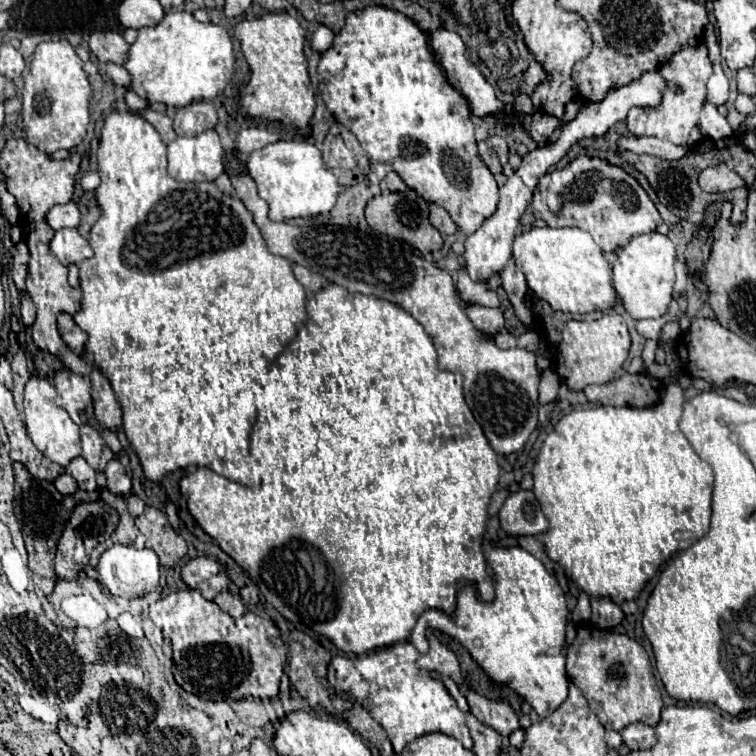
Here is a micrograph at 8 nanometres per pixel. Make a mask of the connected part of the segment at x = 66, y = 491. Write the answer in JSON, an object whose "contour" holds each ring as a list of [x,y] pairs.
{"contour":[[[67,473],[60,475],[55,480],[54,485],[63,495],[72,495],[78,488],[76,481]]]}

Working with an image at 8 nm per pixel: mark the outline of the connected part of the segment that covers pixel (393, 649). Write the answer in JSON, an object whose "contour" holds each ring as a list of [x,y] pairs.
{"contour":[[[396,643],[390,645],[384,651],[372,653],[372,655],[364,655],[364,657],[342,657],[336,655],[330,665],[328,665],[328,683],[330,687],[334,687],[336,691],[344,691],[348,695],[352,695],[362,707],[366,707],[366,711],[372,711],[372,719],[376,719],[384,731],[388,733],[388,739],[392,741],[392,747],[396,753],[400,753],[404,749],[404,745],[408,745],[410,741],[414,741],[420,735],[426,733],[446,733],[454,739],[458,739],[466,749],[472,749],[472,737],[470,731],[466,727],[464,721],[464,713],[458,709],[456,701],[452,699],[452,695],[448,693],[448,689],[444,687],[442,681],[436,681],[428,675],[428,671],[416,667],[416,659],[418,659],[418,651],[414,649],[412,643]]]}

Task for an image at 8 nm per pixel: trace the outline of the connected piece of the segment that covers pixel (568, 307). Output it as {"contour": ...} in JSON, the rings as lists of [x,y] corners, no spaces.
{"contour":[[[534,227],[514,239],[514,257],[526,275],[528,287],[540,299],[546,299],[552,309],[564,313],[590,313],[608,311],[616,303],[610,263],[588,231],[574,227]]]}

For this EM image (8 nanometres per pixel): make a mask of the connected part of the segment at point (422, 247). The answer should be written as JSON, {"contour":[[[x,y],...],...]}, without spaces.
{"contour":[[[388,191],[378,197],[372,197],[366,205],[366,221],[374,231],[384,233],[394,239],[402,239],[424,255],[438,251],[442,247],[442,235],[428,221],[428,203],[414,191],[404,191],[404,193]]]}

